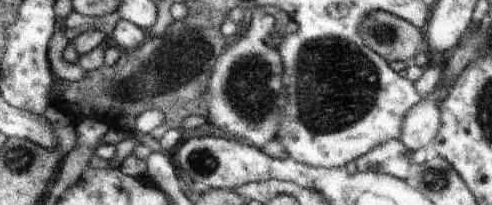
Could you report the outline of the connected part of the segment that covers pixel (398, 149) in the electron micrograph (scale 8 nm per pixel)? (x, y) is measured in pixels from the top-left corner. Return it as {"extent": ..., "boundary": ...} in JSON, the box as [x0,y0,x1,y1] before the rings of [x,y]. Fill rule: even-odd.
{"extent":[358,141,411,181],"boundary":[[[386,141],[367,155],[359,158],[358,171],[378,171],[405,181],[410,173],[411,154],[400,141]]]}

